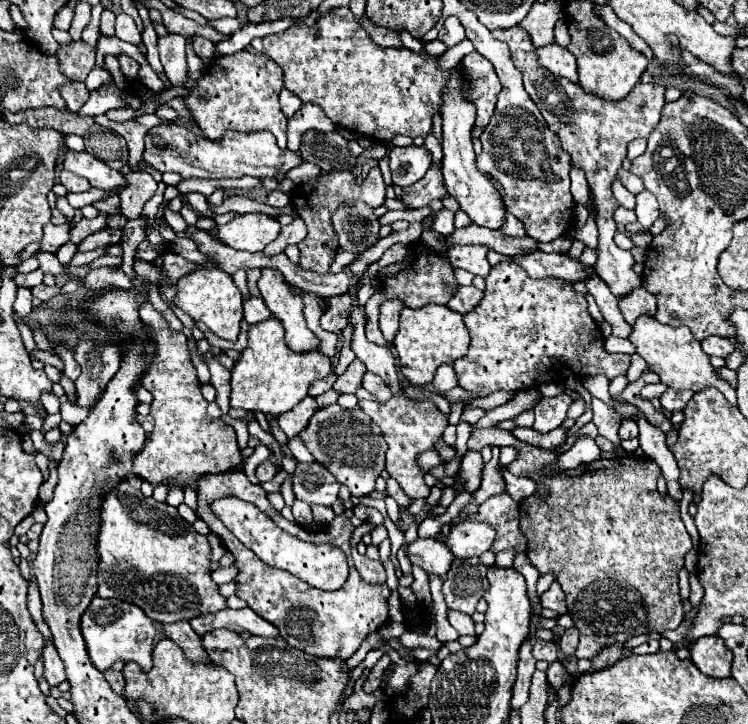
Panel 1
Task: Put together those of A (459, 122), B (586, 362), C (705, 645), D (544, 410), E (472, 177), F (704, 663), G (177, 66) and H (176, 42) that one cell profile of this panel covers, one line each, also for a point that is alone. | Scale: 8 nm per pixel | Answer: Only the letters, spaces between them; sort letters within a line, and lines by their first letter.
A E
B
C F
D
G H

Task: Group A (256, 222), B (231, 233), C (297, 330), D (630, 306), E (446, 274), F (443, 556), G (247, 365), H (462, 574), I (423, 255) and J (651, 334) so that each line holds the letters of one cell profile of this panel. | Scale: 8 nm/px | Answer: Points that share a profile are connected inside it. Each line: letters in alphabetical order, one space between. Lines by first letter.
A B
C
D
E I
F
G
H
J

